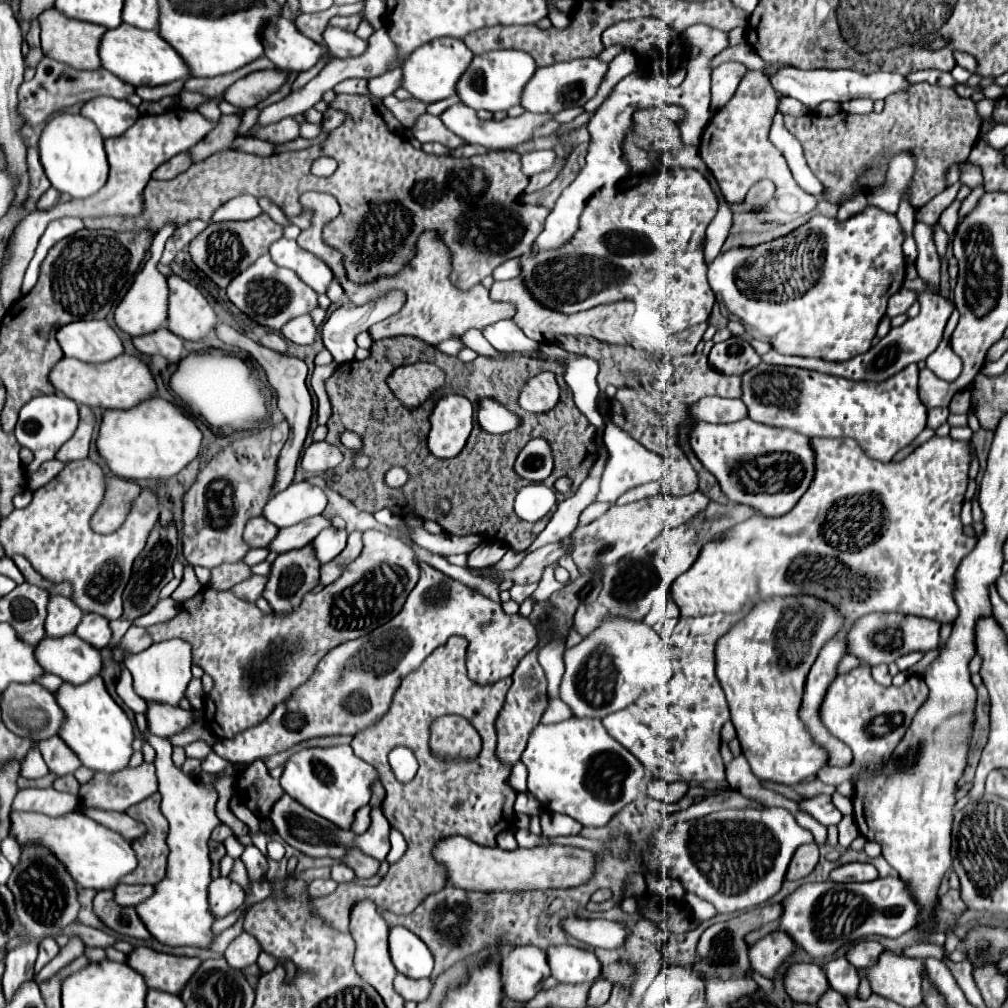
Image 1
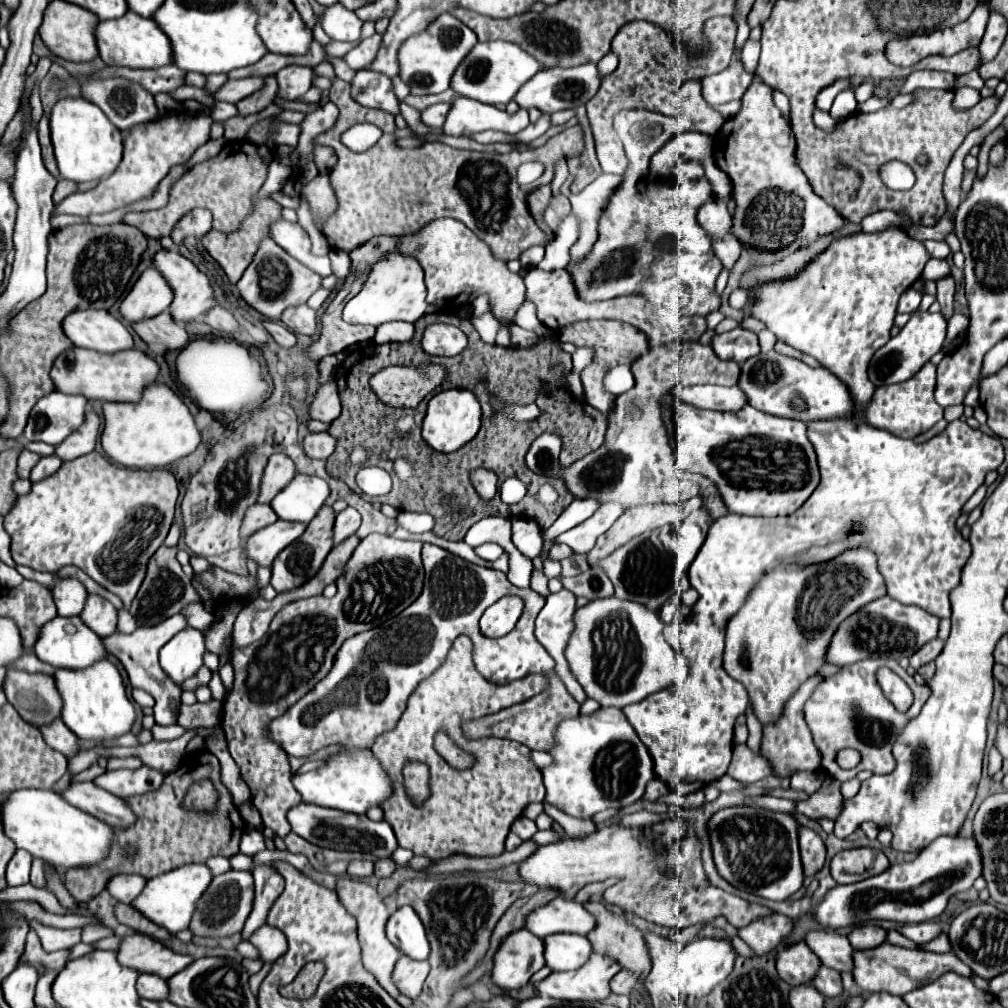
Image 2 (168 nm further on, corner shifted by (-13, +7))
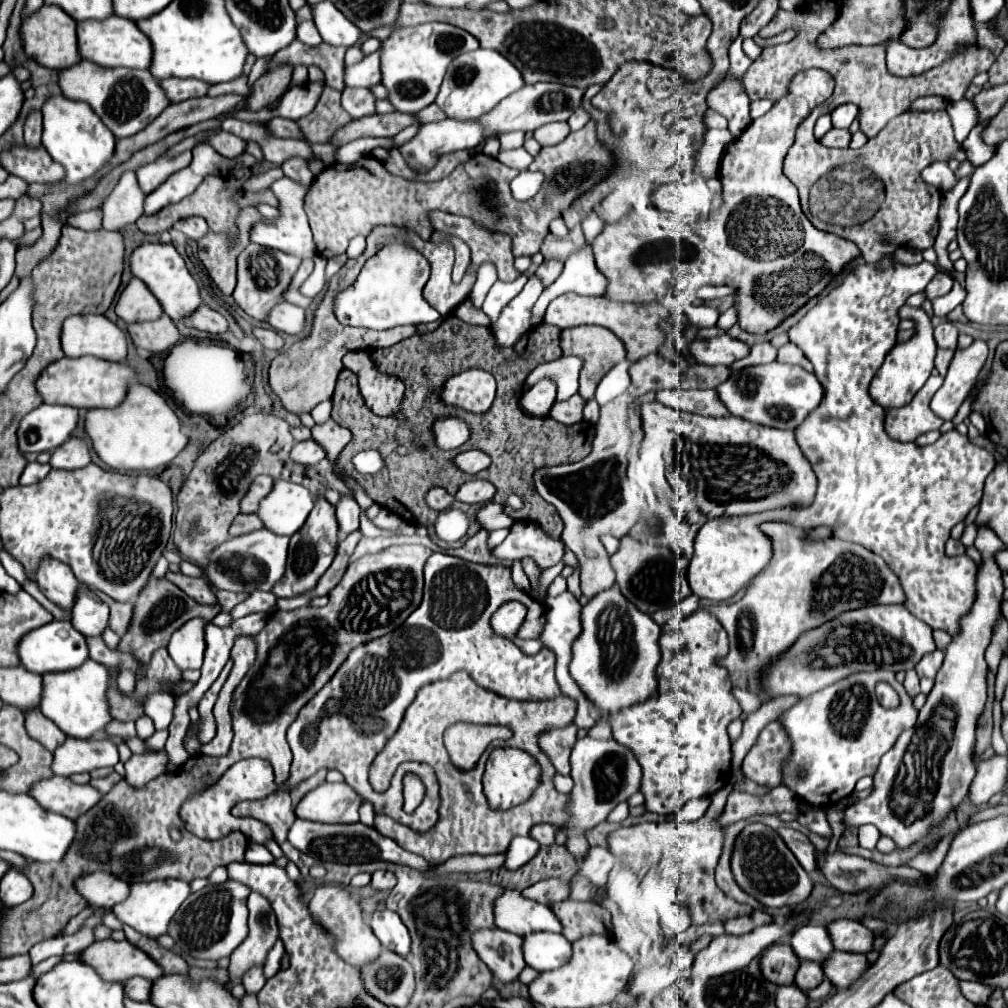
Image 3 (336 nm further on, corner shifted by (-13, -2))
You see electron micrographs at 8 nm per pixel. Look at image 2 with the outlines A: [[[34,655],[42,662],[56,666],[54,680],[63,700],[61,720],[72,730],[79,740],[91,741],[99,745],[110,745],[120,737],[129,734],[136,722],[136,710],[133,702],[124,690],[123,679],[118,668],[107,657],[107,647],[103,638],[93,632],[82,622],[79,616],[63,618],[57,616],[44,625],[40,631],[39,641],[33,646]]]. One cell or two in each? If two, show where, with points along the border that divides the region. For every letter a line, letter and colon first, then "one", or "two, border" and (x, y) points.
A: two, border (105, 659), (97, 661), (89, 668), (76, 670), (71, 668), (57, 669)

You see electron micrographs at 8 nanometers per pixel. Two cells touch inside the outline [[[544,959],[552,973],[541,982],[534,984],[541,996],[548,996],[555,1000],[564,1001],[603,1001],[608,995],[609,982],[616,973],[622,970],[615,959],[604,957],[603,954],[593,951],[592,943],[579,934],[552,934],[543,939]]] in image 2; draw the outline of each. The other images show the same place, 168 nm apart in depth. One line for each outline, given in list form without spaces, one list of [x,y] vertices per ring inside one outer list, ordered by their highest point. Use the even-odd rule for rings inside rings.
[[[552,934],[543,942],[545,964],[556,972],[578,970],[593,954],[592,943],[579,934]]]
[[[593,951],[591,958],[578,970],[556,972],[534,984],[541,996],[564,1001],[603,1001],[608,995],[609,982],[622,970],[615,959]]]

